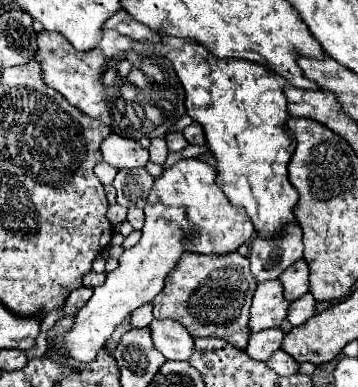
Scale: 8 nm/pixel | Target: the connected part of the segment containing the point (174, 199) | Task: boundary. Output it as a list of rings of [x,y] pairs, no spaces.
[[[181,158],[155,178],[145,206],[141,240],[121,254],[119,268],[109,272],[105,284],[95,288],[89,302],[75,314],[73,326],[49,342],[47,354],[59,354],[61,358],[73,358],[85,364],[95,360],[113,330],[135,308],[151,302],[163,290],[167,274],[177,266],[185,250],[201,254],[229,254],[255,234],[247,212],[231,206],[215,180],[215,168],[199,158]]]

